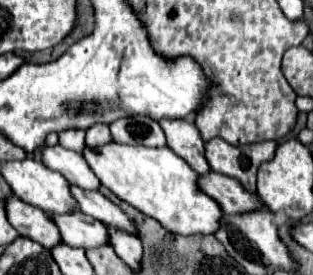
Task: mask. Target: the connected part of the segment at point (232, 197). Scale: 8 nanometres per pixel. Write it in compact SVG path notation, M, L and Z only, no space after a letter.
M214 170L200 176L198 186L202 192L206 192L222 206L224 214L242 214L258 208L258 202L260 202L256 194L246 192L234 178L228 178Z

